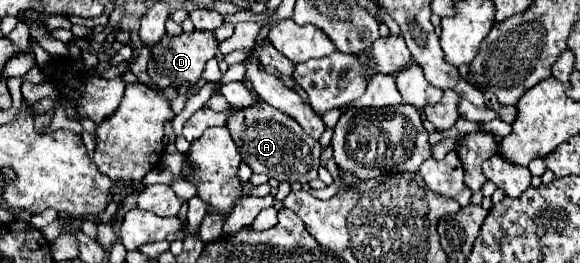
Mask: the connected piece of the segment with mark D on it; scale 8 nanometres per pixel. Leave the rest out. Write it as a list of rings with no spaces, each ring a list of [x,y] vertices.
[[[193,31],[193,33],[181,33],[177,37],[165,35],[163,43],[157,45],[151,53],[147,73],[153,79],[153,83],[157,83],[161,89],[195,85],[201,79],[205,63],[211,57],[215,57],[217,51],[219,51],[219,41],[213,31]]]

